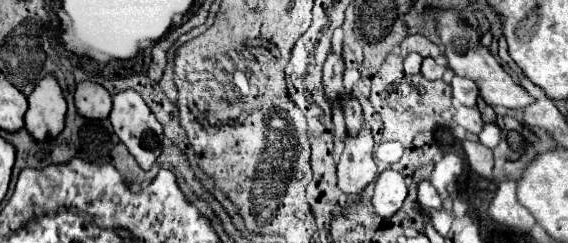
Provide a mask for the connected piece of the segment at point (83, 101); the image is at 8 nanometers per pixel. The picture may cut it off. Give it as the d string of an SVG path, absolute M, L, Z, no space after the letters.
M79 82L75 90L75 106L85 118L107 118L111 112L111 94L97 82Z

